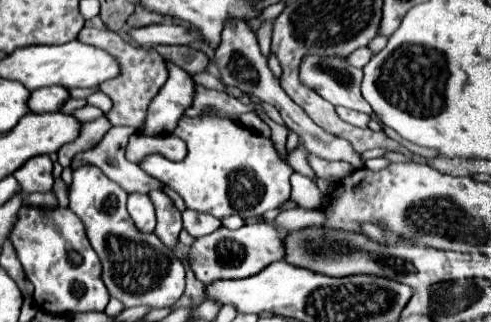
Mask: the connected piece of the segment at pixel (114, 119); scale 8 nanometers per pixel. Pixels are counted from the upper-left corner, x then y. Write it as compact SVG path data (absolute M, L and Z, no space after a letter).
M85 27L79 33L79 41L107 49L107 53L115 55L115 59L119 61L119 65L123 65L123 73L111 81L105 81L99 89L103 93L107 93L113 101L113 109L107 113L107 119L113 125L129 125L133 129L139 129L145 121L147 115L147 107L151 103L151 99L159 93L159 89L165 85L167 81L167 67L165 61L161 59L161 55L155 49L143 47L143 49L135 49L129 43L125 43L117 33L107 31L107 29L93 29L93 27Z

